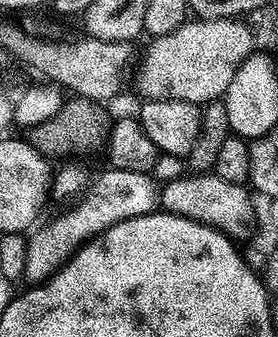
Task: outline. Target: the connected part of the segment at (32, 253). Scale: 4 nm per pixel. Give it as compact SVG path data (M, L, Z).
M116 168L104 169L90 185L90 195L85 194L76 209L54 220L46 229L28 241L24 277L27 282L43 282L71 258L79 246L100 235L107 228L124 220L151 214L156 207L158 189L155 182L144 174L131 173Z

